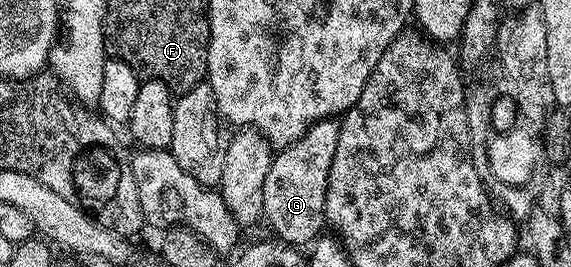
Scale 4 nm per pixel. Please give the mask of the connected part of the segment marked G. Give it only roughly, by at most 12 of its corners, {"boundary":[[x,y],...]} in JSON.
{"boundary":[[335,118],[273,154],[263,218],[300,249],[325,230]]}

